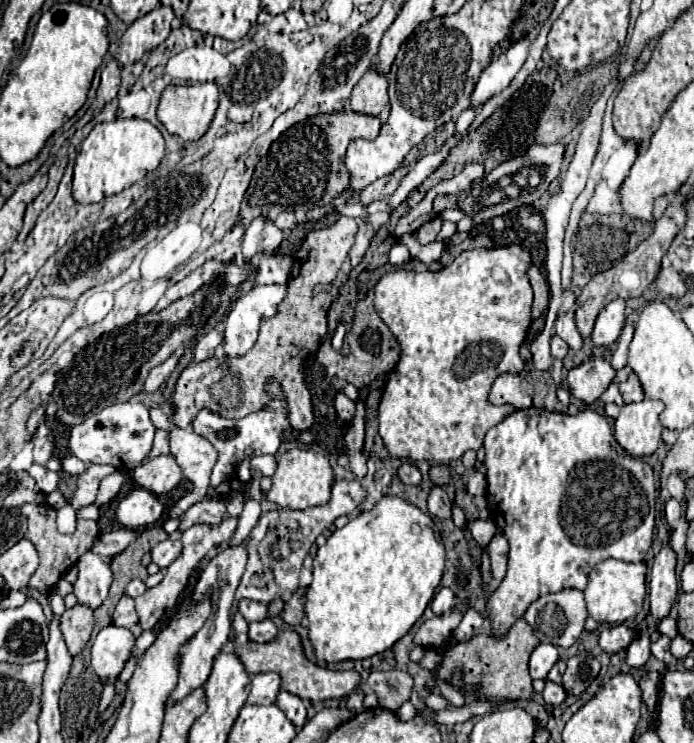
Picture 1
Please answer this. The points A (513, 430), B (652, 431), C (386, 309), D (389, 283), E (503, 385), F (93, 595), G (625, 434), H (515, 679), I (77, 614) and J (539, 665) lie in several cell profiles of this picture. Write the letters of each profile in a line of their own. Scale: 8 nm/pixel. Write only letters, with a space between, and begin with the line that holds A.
A
B G
C D
E
F
H
I
J

